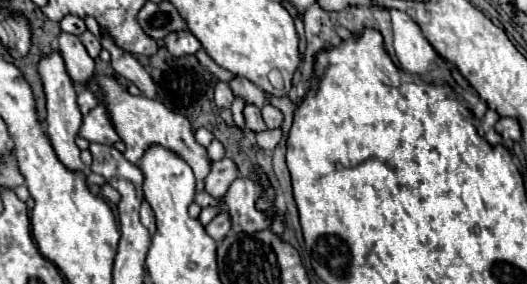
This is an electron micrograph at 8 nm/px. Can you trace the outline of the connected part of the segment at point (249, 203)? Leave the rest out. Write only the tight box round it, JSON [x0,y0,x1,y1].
[200,179,270,233]

